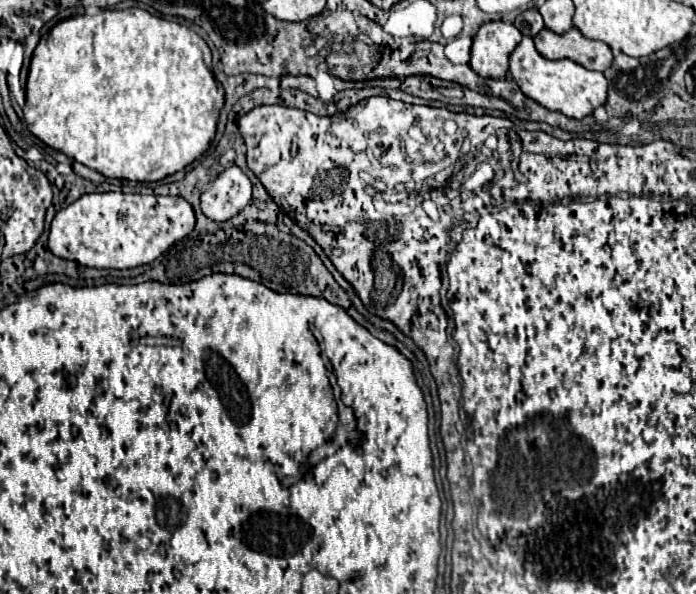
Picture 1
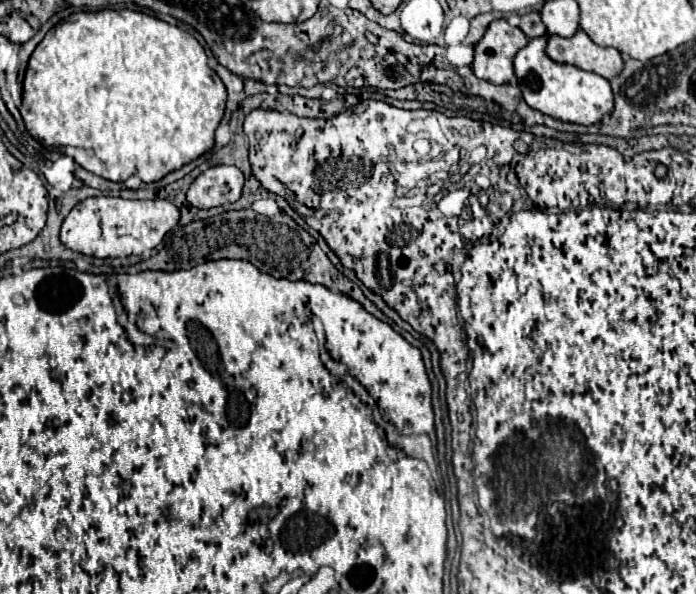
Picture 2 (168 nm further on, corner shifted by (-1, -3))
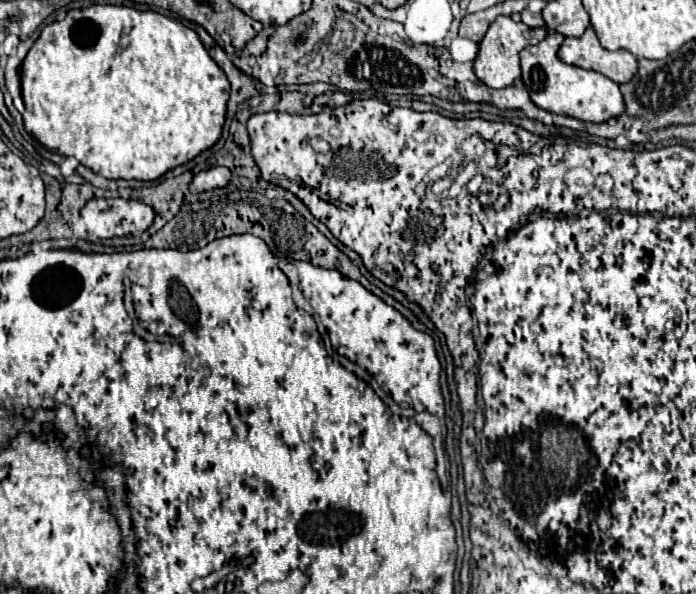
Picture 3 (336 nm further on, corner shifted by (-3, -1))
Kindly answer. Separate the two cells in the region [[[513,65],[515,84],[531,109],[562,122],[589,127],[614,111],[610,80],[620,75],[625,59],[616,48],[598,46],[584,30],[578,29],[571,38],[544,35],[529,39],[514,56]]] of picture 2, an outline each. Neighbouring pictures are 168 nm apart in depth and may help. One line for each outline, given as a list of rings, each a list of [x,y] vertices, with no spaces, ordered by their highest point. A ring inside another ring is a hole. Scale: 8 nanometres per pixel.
[[[581,29],[571,38],[549,35],[546,54],[554,62],[577,66],[609,81],[620,75],[625,66],[621,52],[616,48],[596,45]]]
[[[544,35],[529,39],[528,44],[514,56],[515,84],[519,87],[525,104],[534,111],[538,110],[562,122],[586,127],[600,123],[604,116],[614,111],[615,107],[610,81],[594,72],[551,60],[546,54],[548,38],[549,35]]]

